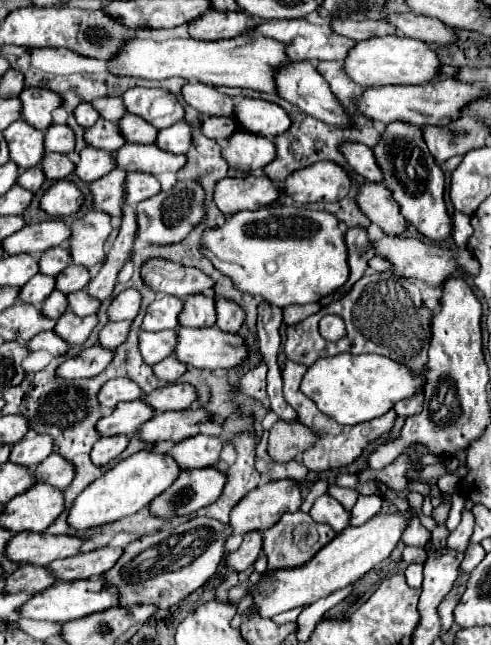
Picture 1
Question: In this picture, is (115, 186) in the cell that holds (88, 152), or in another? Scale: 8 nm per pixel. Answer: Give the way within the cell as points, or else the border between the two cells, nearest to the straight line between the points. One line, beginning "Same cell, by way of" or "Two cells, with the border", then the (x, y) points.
Two cells, with the border (89, 184), (104, 177), (113, 169), (116, 169), (116, 167)

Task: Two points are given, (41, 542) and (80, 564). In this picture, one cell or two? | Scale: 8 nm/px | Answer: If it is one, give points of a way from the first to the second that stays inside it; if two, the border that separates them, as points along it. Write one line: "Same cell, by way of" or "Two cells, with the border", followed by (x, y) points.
Two cells, with the border (48, 567), (52, 562), (55, 562), (57, 559), (66, 559), (67, 557), (74, 557), (75, 555), (81, 554)

